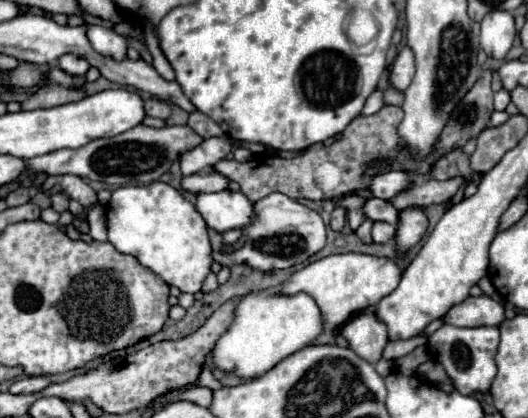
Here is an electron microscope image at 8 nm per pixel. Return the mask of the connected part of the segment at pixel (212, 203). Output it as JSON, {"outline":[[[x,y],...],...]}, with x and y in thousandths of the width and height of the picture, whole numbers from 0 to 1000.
{"outline":[[[417,455],[375,464],[371,502],[383,512],[390,536],[417,560],[443,545],[462,550],[481,531],[481,488],[458,459]]]}

